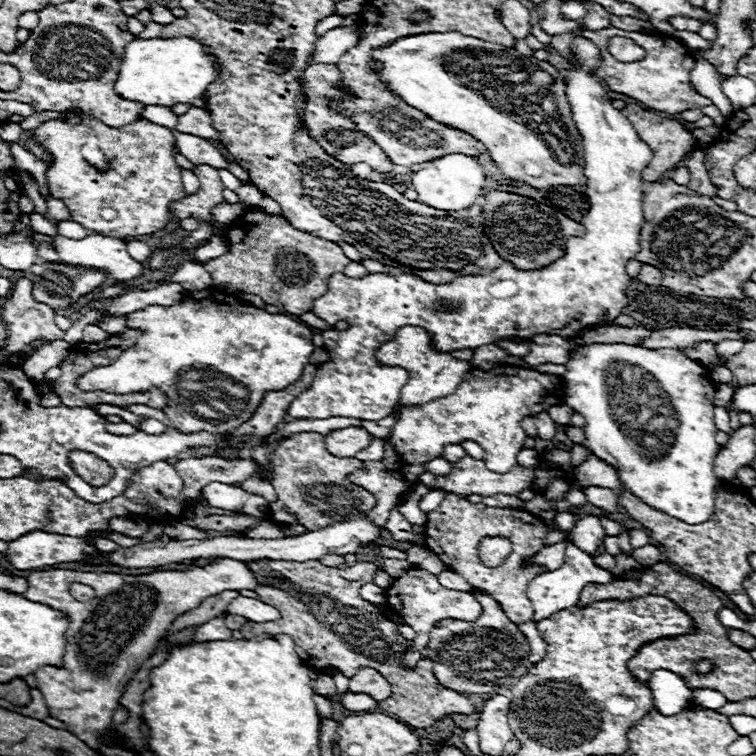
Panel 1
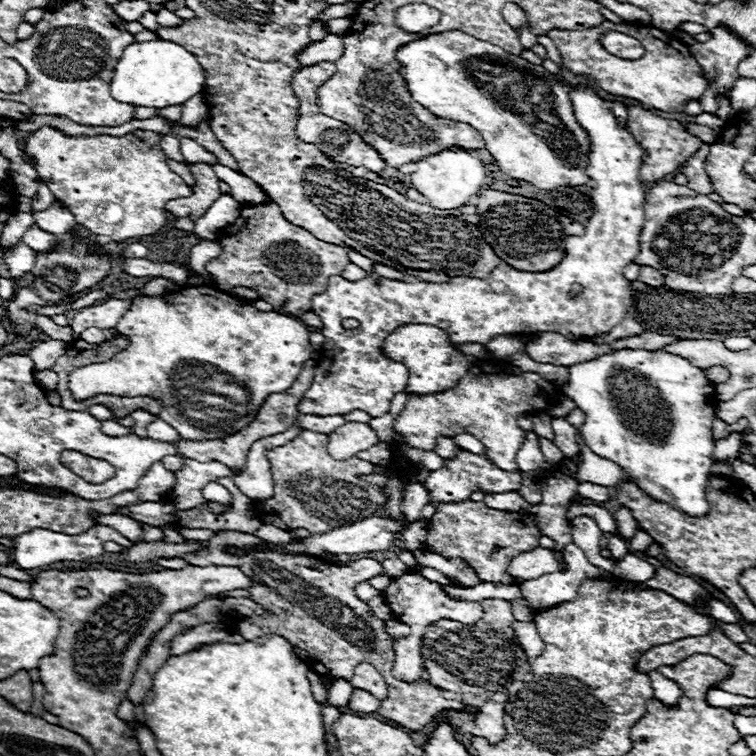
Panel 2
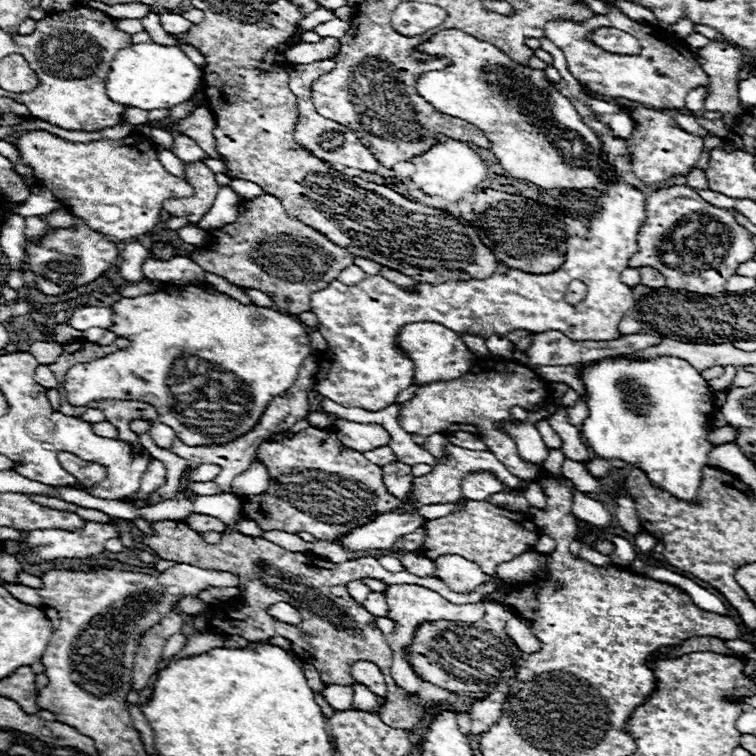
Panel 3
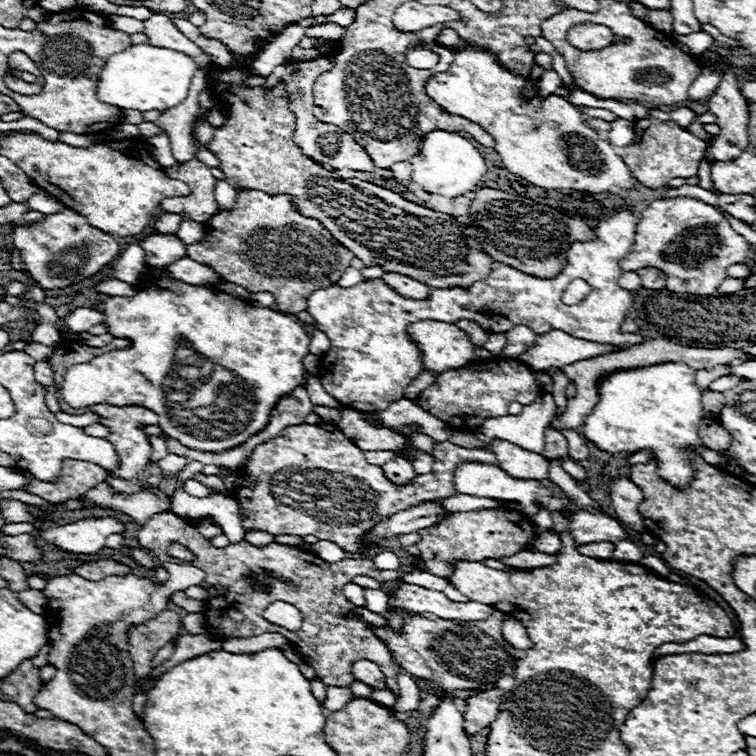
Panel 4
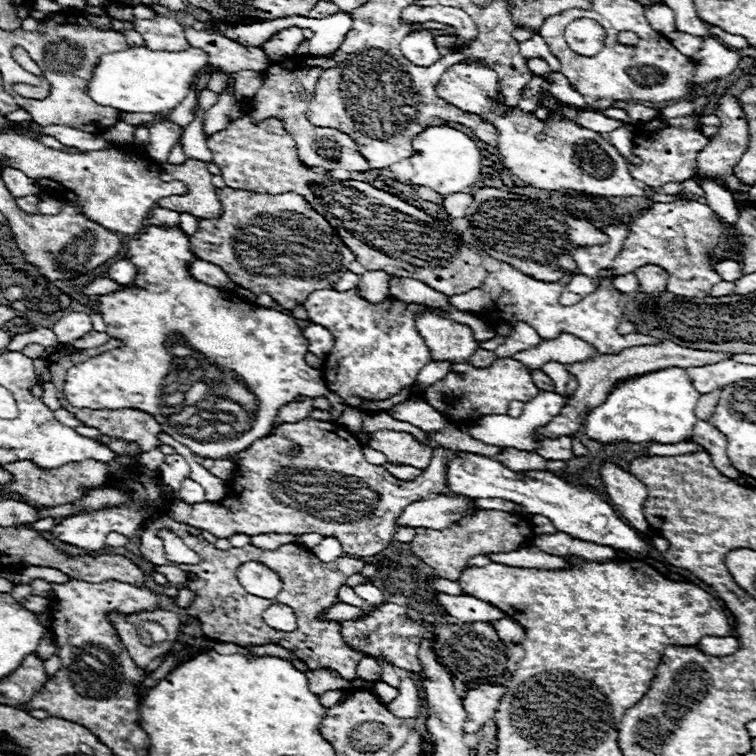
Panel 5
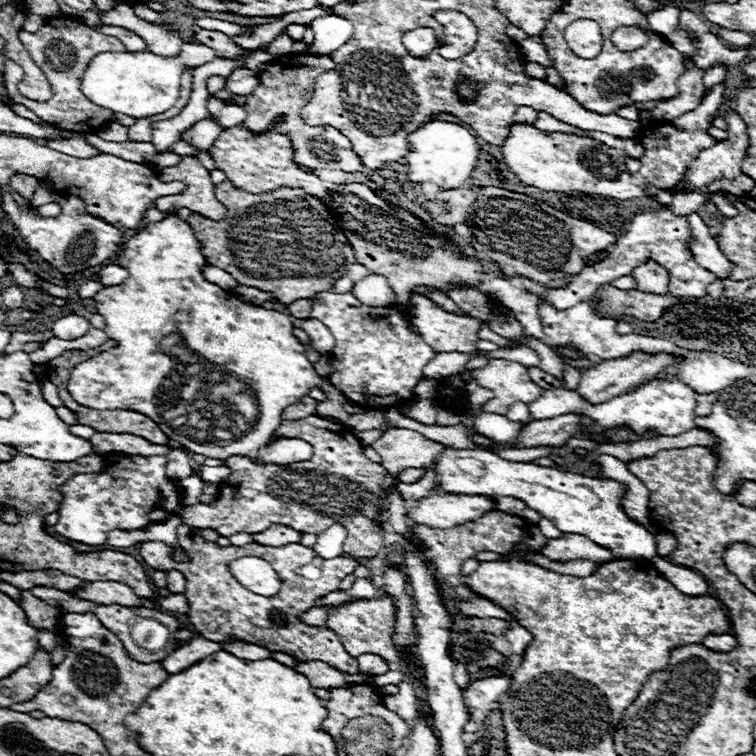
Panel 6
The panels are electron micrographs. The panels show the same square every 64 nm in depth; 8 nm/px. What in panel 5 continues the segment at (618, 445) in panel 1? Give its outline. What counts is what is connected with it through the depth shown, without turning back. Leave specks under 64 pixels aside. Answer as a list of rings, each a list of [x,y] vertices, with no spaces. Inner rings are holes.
[[[684,368],[650,372],[642,378],[620,384],[602,406],[594,408],[586,418],[586,436],[596,442],[612,442],[620,436],[634,444],[682,442],[692,434],[692,428],[698,422],[694,414],[698,398],[700,394],[690,384]]]

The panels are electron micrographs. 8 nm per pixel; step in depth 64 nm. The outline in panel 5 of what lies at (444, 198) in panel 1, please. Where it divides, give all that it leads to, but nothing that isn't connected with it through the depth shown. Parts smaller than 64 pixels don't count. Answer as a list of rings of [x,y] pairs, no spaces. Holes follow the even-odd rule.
[[[430,126],[412,138],[412,148],[414,148],[414,154],[410,156],[414,168],[414,176],[410,178],[412,184],[430,186],[438,194],[462,192],[476,184],[482,168],[480,150],[474,144],[474,140],[464,132],[450,126]]]

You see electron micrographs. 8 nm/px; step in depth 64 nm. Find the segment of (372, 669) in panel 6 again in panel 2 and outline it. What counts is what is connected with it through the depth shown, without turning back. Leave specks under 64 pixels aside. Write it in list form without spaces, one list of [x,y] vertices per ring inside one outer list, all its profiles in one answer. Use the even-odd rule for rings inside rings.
[[[358,664],[354,668],[354,676],[350,680],[350,684],[354,688],[362,688],[362,690],[368,690],[372,696],[376,696],[378,700],[384,700],[388,696],[388,686],[382,678],[382,674],[372,666],[372,664]]]

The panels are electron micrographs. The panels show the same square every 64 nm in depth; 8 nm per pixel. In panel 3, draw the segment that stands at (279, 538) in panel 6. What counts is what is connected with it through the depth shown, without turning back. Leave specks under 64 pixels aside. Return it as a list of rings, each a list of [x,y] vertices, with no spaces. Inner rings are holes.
[[[240,514],[238,530],[240,530],[244,536],[250,536],[250,538],[260,538],[260,536],[262,536],[262,530],[258,528],[258,524],[256,524],[256,522],[250,522],[250,520],[244,518],[242,514]]]

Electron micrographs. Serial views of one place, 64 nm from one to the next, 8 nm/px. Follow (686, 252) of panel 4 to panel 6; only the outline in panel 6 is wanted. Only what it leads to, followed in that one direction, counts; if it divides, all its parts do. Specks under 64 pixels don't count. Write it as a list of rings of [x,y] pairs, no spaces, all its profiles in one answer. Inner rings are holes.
[[[660,206],[656,212],[646,212],[646,214],[634,216],[630,230],[624,236],[620,236],[618,242],[612,248],[608,248],[608,252],[610,252],[608,258],[598,262],[598,264],[594,264],[594,266],[584,268],[584,272],[578,274],[578,278],[574,278],[570,288],[564,292],[564,296],[566,296],[564,300],[562,300],[562,296],[558,296],[560,300],[558,300],[558,308],[556,310],[566,310],[566,308],[562,308],[562,304],[576,306],[578,302],[582,302],[588,296],[592,296],[598,284],[614,282],[620,276],[628,276],[638,264],[646,262],[650,256],[654,260],[658,260],[668,270],[671,280],[668,288],[672,296],[686,298],[702,298],[702,296],[706,296],[706,286],[710,282],[714,282],[716,276],[712,272],[700,268],[692,260],[692,256],[690,256],[690,252],[686,248],[686,242],[688,242],[688,218],[686,216],[682,216],[682,218],[674,216],[668,206]]]

